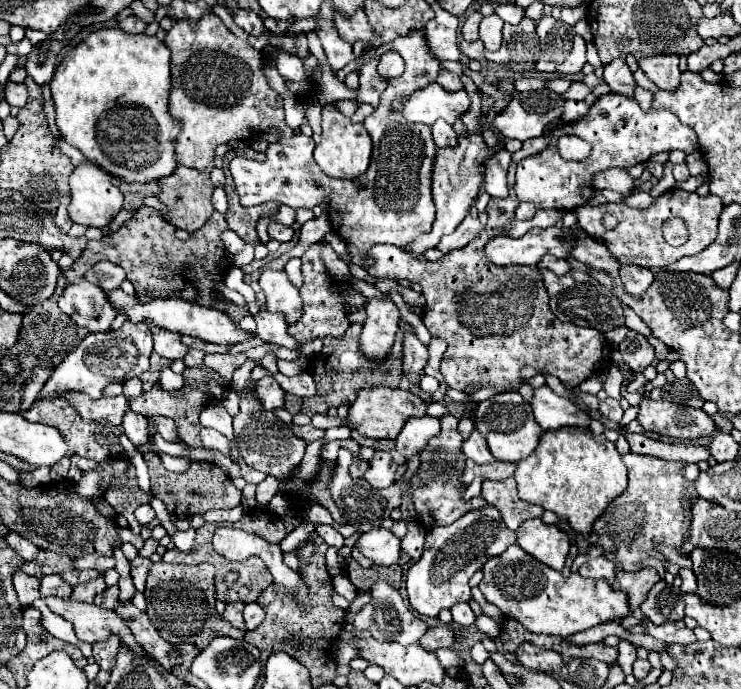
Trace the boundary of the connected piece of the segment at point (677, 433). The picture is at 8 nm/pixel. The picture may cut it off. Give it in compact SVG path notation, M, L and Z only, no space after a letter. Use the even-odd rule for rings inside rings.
M643 398L639 402L637 420L645 430L671 436L677 440L711 436L715 432L715 422L703 410L679 406L667 400Z

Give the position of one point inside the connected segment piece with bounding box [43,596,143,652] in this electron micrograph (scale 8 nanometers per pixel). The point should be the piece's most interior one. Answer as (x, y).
(92, 623)

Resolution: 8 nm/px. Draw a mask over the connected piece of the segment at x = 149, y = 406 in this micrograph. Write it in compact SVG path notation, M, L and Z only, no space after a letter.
M203 364L201 368L187 368L187 370L185 370L185 386L181 388L181 392L183 392L181 398L175 398L173 392L165 392L165 390L161 390L159 384L155 384L149 392L143 392L143 394L137 396L137 398L129 398L129 408L135 410L135 412L141 412L143 416L167 416L167 418L173 418L173 420L177 422L179 438L181 438L187 446L201 446L201 438L199 438L199 412L201 412L205 406L209 406L211 400L213 400L213 398L209 396L209 392L207 392L207 384L205 384L205 380L207 380L209 376L213 376L215 380L219 380L219 382L223 384L221 376L217 376L217 374L215 374L213 370L209 370L205 364Z

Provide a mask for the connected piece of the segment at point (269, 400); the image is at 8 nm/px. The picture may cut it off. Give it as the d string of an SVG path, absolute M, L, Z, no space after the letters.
M265 376L265 378L257 380L249 390L263 404L265 410L275 410L275 408L283 406L285 392L279 388L279 384L271 376Z

